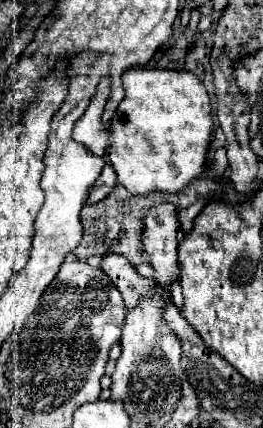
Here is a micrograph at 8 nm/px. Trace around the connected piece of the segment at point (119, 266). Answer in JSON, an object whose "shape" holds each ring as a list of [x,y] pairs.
{"shape":[[[107,254],[101,262],[101,268],[121,292],[127,310],[133,310],[141,300],[141,296],[151,294],[157,286],[153,280],[143,278],[123,256],[117,254]]]}

